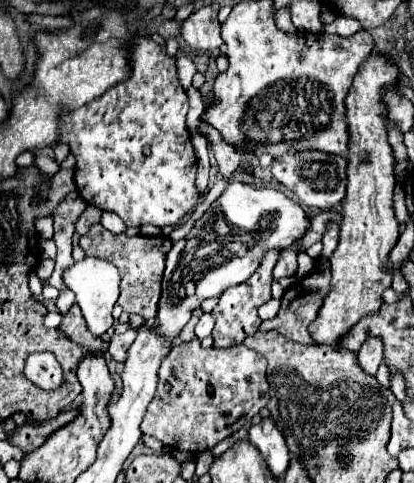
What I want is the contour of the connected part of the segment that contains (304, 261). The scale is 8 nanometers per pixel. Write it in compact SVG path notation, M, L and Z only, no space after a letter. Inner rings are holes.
M301 253L299 257L297 257L297 261L299 261L299 267L297 267L297 279L301 279L305 273L309 273L311 269L313 269L313 259L307 255L307 253Z

